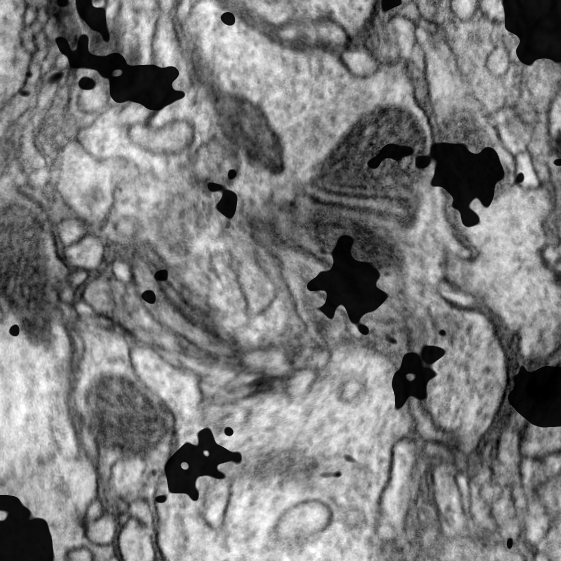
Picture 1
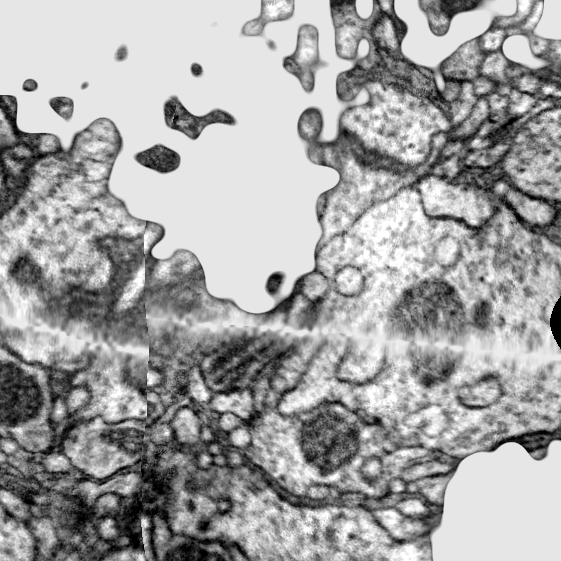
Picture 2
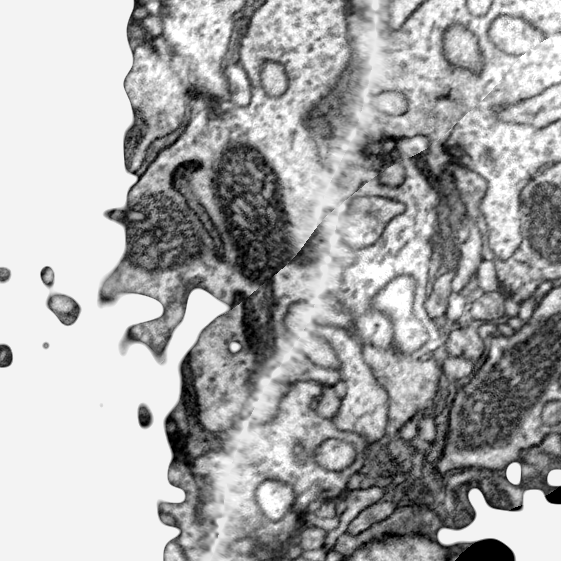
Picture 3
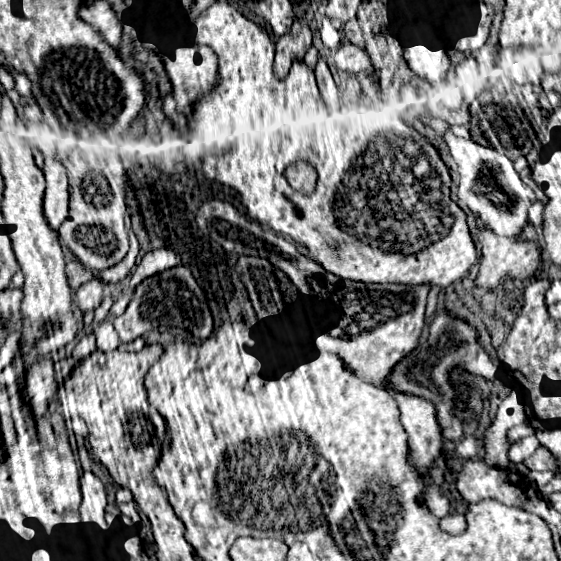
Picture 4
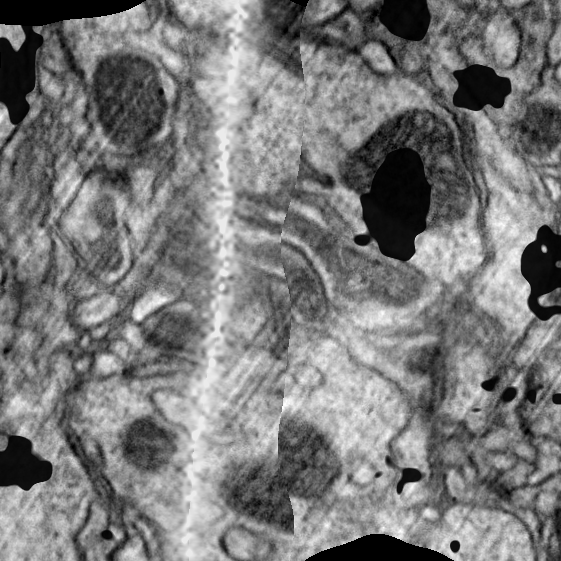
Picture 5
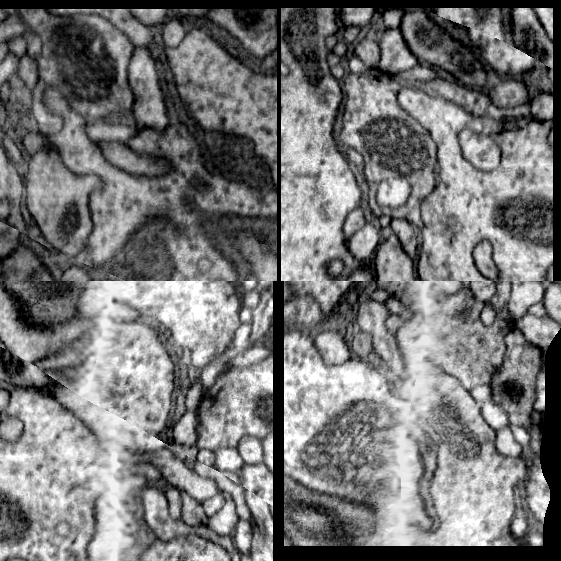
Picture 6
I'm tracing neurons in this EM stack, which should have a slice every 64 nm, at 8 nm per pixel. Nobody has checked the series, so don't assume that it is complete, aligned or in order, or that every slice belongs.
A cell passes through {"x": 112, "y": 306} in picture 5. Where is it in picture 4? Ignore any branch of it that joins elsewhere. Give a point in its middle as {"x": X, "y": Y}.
{"x": 89, "y": 297}

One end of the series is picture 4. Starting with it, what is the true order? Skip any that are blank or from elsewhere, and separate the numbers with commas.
4, 5, 2, 6, 1, 3

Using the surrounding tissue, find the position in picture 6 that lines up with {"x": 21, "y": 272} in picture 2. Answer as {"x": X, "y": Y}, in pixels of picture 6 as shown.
{"x": 205, "y": 88}

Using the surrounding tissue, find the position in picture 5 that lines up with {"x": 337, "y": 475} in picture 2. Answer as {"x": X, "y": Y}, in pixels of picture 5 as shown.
{"x": 118, "y": 465}

